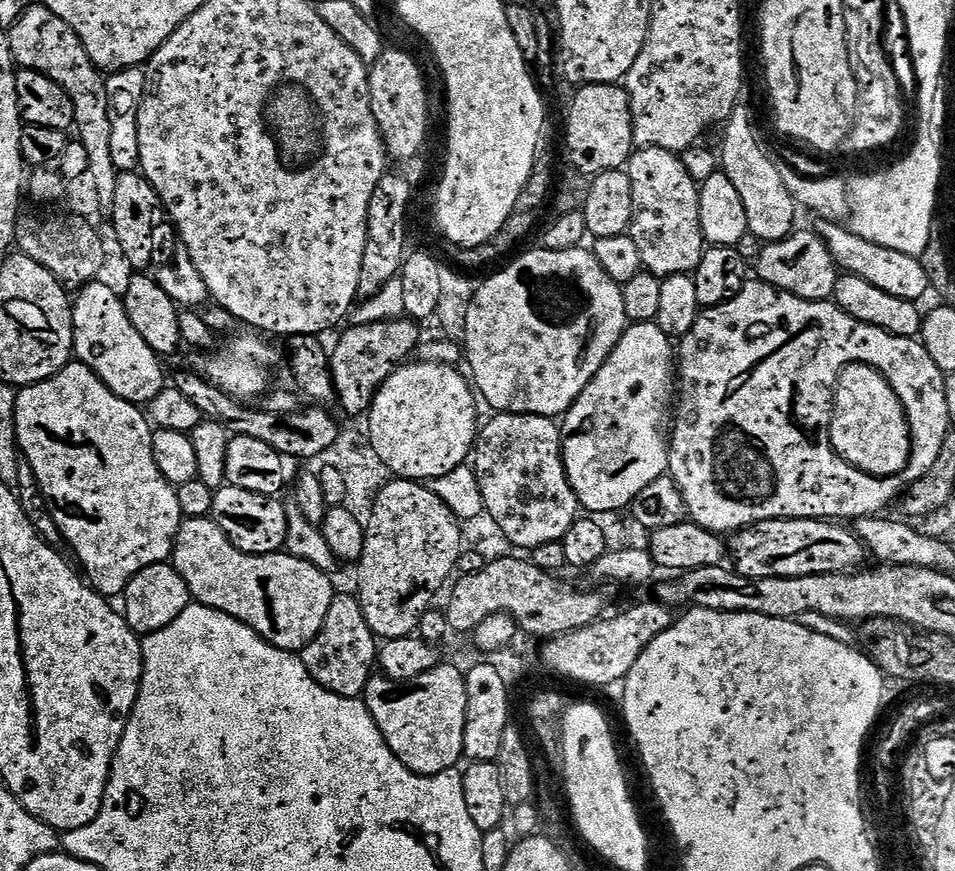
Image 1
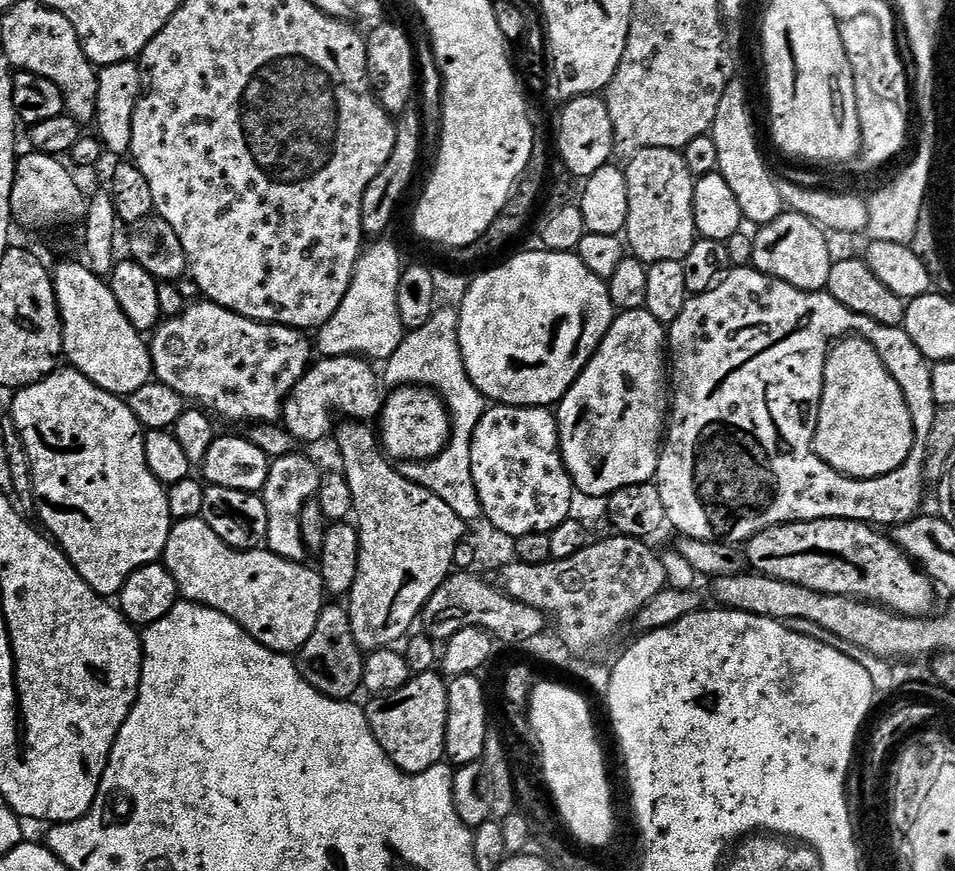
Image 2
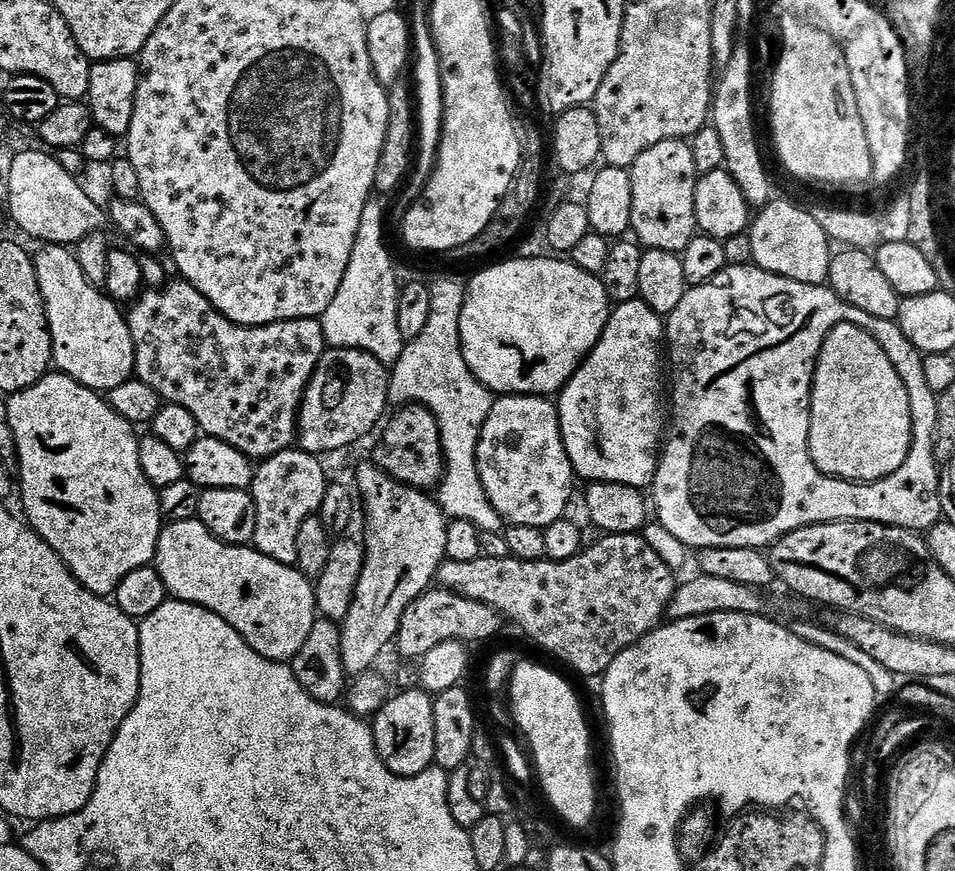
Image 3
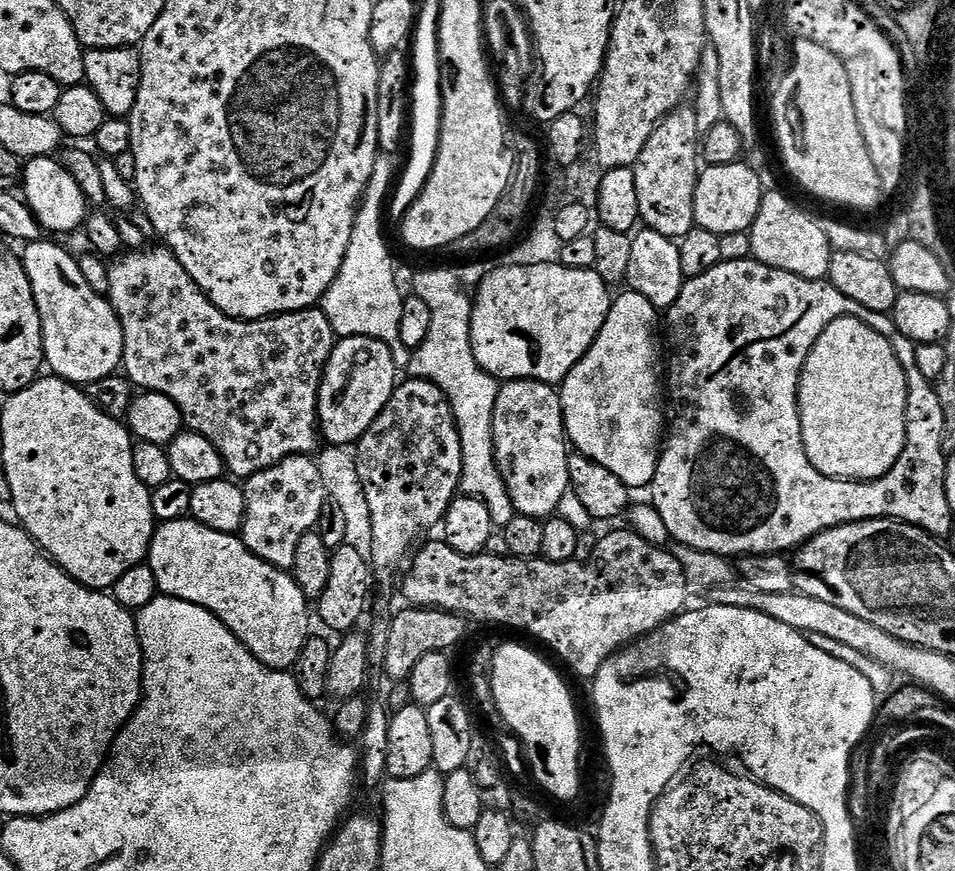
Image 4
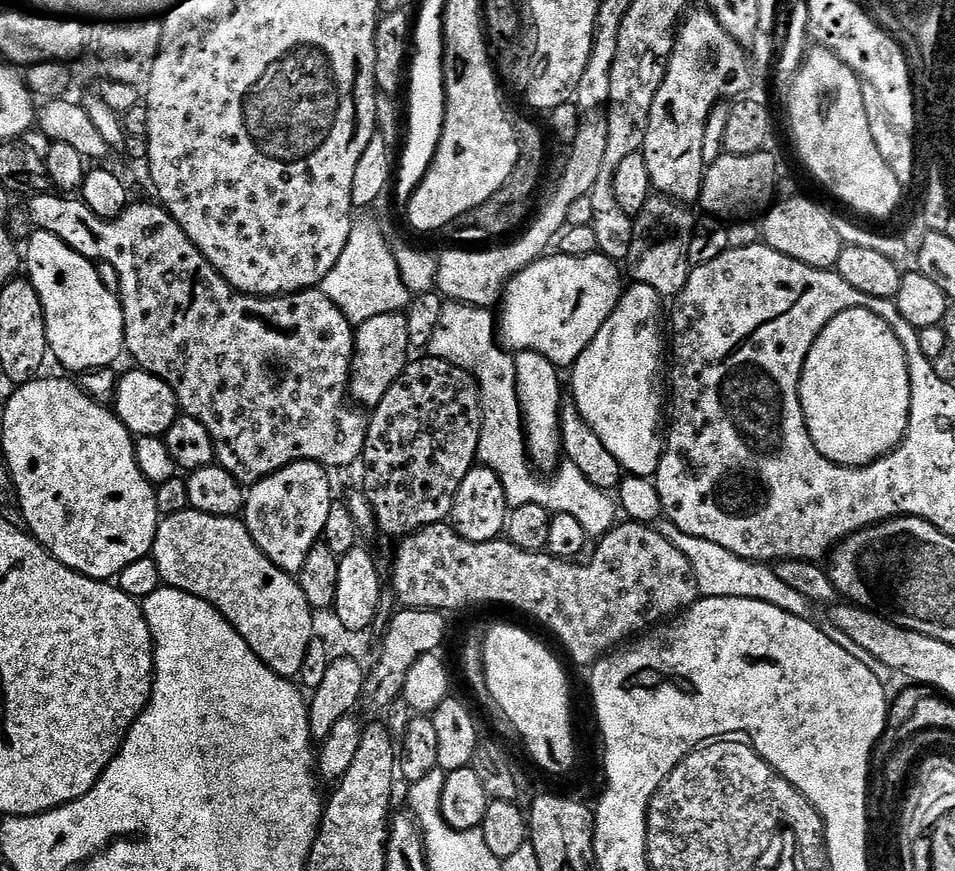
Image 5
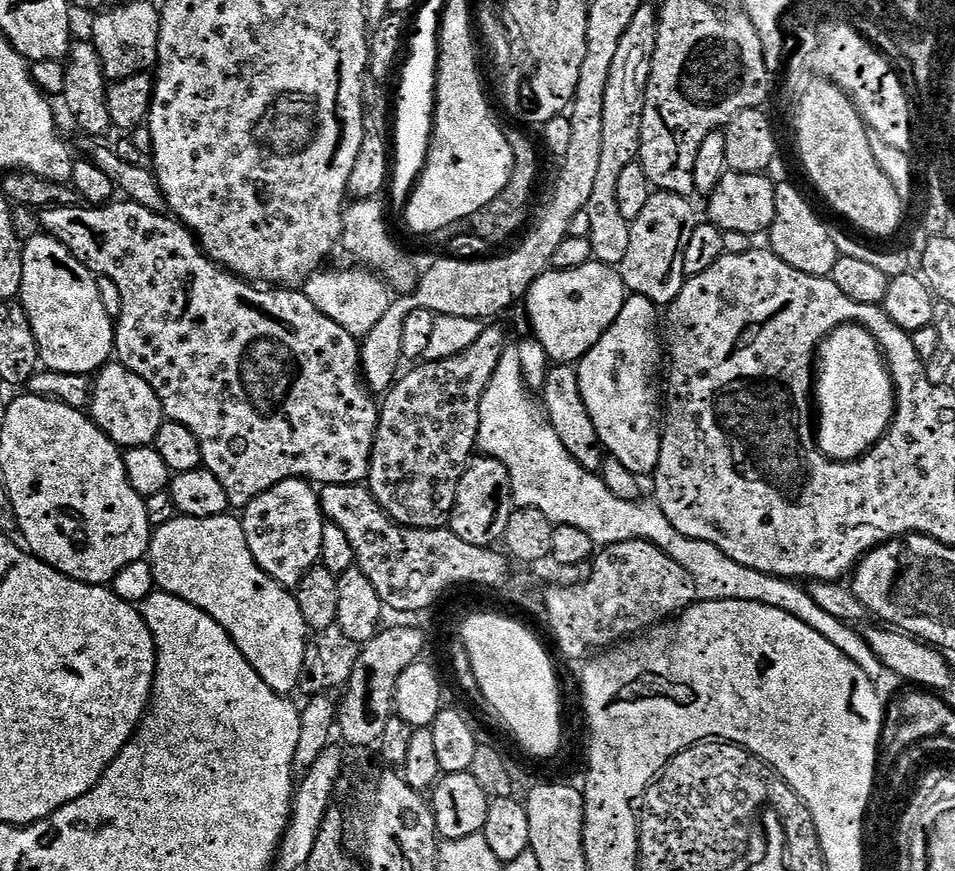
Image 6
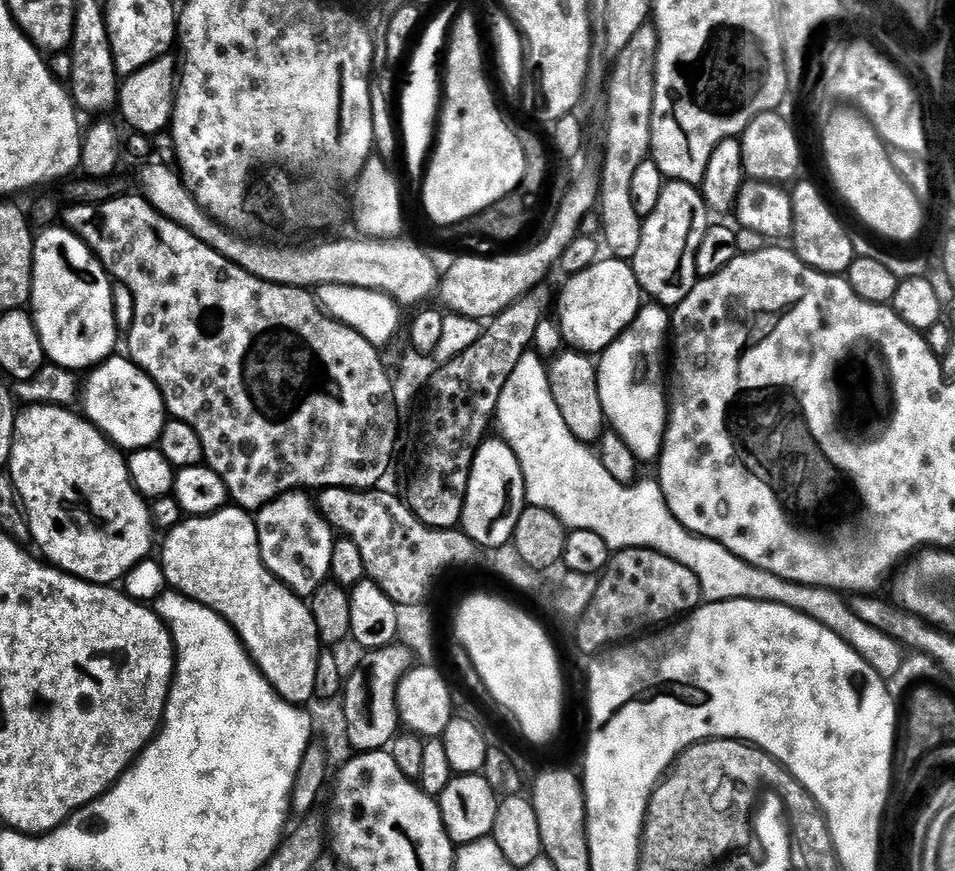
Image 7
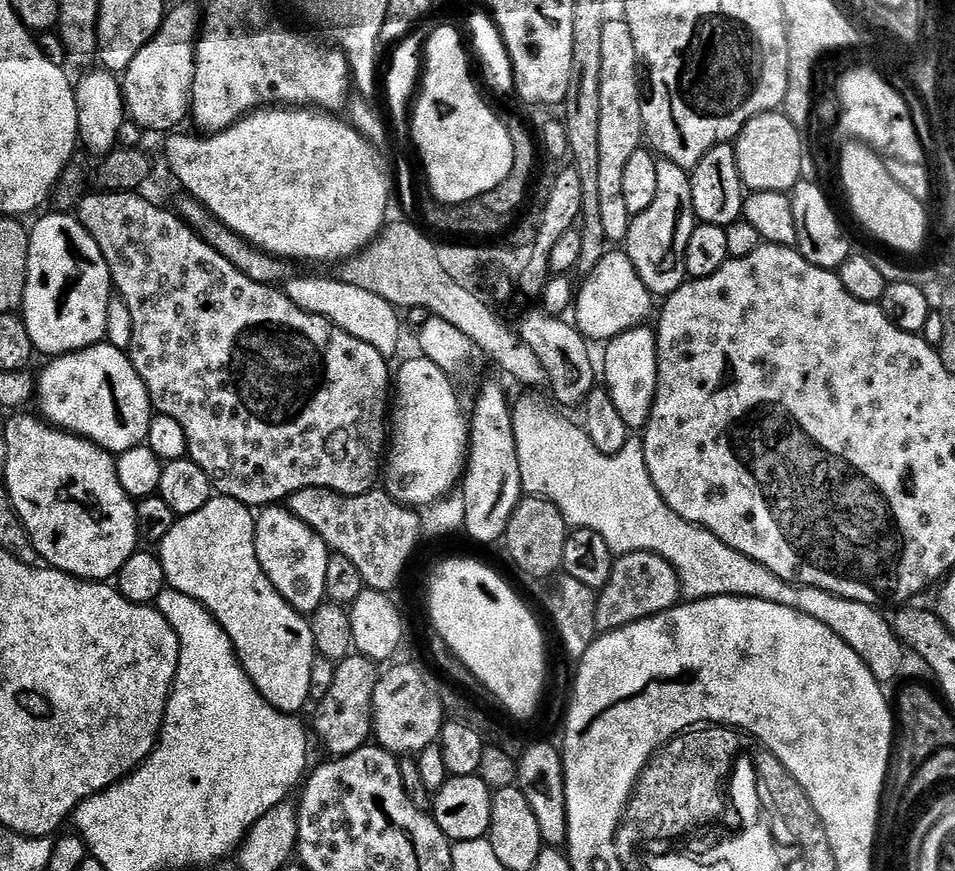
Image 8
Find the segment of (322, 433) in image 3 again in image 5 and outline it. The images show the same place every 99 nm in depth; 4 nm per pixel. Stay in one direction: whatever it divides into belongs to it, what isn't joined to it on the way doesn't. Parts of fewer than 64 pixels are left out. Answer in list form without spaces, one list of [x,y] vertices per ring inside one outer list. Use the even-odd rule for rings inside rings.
[[[389,314],[383,318],[372,320],[367,326],[361,327],[360,332],[351,341],[352,370],[350,373],[350,396],[361,404],[361,409],[375,410],[390,389],[395,386],[409,367],[407,347],[402,344],[402,324],[395,320],[396,316]],[[408,364],[408,365],[407,365]],[[364,407],[364,408],[363,408]]]

